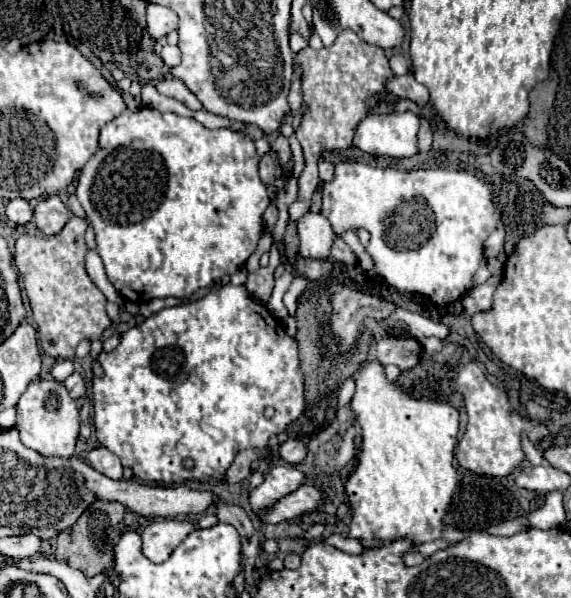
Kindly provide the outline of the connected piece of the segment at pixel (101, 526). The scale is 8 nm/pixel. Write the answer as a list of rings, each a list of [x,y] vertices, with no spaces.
[[[108,502],[92,504],[92,508],[88,508],[88,512],[84,512],[84,516],[80,516],[80,520],[74,524],[74,530],[72,530],[74,534],[64,532],[64,536],[58,536],[56,560],[80,570],[88,578],[114,568],[114,554],[112,554],[112,540],[110,538],[112,538],[112,532],[122,522],[124,512],[126,510],[122,504],[108,504]]]

